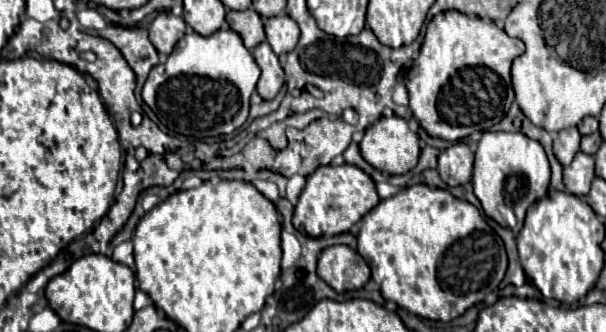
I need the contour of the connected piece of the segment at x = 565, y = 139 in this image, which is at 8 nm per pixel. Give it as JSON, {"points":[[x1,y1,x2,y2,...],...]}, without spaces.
{"points":[[575,126,561,130,557,134,557,140,553,142,553,152,563,166,567,166,571,162,571,158,579,152,579,142,581,142,581,134]]}

